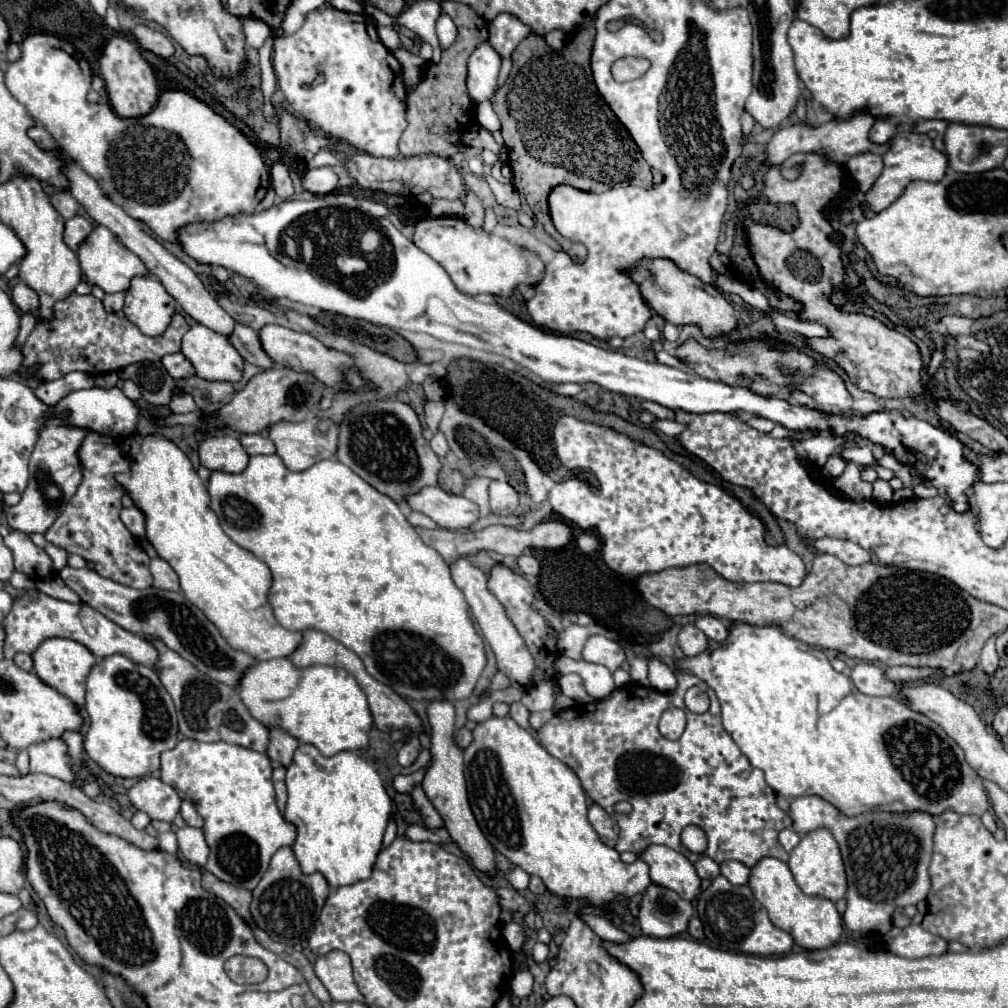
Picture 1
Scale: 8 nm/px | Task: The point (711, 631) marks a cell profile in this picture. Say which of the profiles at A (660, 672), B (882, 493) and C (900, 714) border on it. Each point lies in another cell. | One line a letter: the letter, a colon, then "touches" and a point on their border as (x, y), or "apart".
A: apart
B: apart
C: touches (724, 640)

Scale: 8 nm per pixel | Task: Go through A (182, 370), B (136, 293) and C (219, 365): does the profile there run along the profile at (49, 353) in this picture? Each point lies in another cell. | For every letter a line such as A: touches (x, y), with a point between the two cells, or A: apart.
A: touches (170, 353)
B: touches (146, 334)
C: touches (181, 338)

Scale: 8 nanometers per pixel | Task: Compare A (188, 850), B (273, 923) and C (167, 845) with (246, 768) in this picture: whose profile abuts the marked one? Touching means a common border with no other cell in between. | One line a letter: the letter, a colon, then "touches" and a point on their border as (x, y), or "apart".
A: touches (206, 845)
B: touches (268, 864)
C: apart

